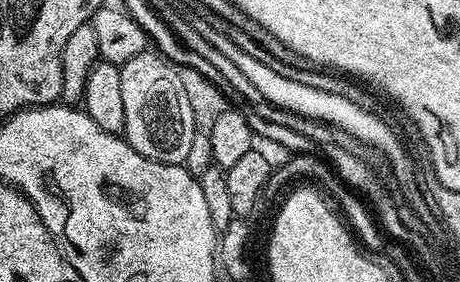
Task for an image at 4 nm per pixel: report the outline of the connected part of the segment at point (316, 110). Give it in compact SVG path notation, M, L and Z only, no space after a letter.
M243 51L238 53L236 59L238 59L238 67L242 67L248 73L246 77L250 77L262 89L258 97L266 93L268 95L266 103L272 107L276 106L308 119L322 121L327 126L331 126L333 123L340 123L346 129L350 129L352 133L356 133L358 137L362 137L366 141L372 141L372 145L382 147L382 151L386 151L389 158L404 158L404 161L406 161L406 158L409 157L408 147L405 147L395 129L380 116L376 115L378 113L375 110L372 110L372 112L364 108L366 106L361 102L348 103L348 101L344 101L340 97L332 97L332 95L326 95L326 93L320 93L320 91L312 91L312 89L306 89L306 87L290 83L290 81L286 83L284 79L280 79L278 75L274 75L272 71L262 67L260 63L256 63L254 57Z

